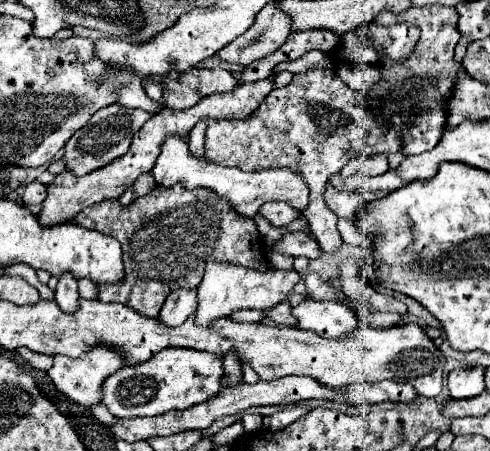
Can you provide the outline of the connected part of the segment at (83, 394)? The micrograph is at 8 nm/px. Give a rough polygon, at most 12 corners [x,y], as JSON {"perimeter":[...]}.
{"perimeter":[[100,344],[54,356],[54,386],[76,404],[100,404],[100,382],[124,356]]}

